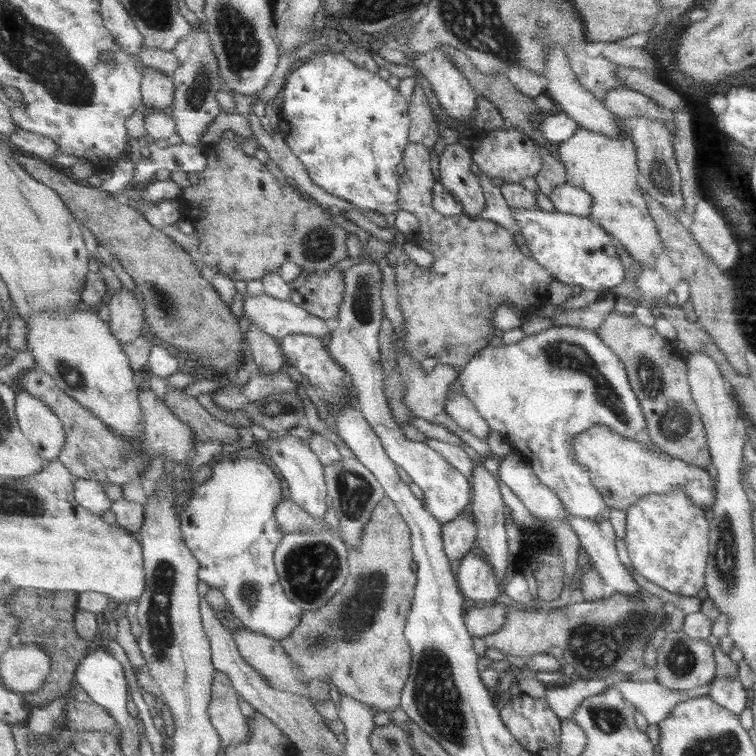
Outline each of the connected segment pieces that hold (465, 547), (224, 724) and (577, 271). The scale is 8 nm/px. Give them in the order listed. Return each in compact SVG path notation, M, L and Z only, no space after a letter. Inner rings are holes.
M462 513L456 520L443 526L446 540L446 553L451 562L461 561L477 549L479 526L477 516L472 513Z
M217 669L216 682L213 688L211 709L213 723L221 734L225 752L229 746L249 741L253 736L249 716L240 706L241 695L233 686L228 674Z
M539 207L528 210L527 208L511 208L514 211L514 222L518 222L519 232L524 237L526 244L541 265L550 271L550 274L560 282L574 286L579 290L596 290L600 296L612 294L613 288L618 286L625 277L621 258L618 256L616 240L606 233L591 217L576 216L558 210L548 212Z

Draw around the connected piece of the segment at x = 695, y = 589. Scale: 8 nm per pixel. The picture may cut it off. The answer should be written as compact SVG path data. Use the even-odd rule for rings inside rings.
M676 489L666 494L640 497L634 505L630 506L629 513L630 524L624 543L633 568L646 580L654 582L669 593L696 597L705 585L705 568L709 554L709 523L705 517L705 510L697 507L680 489Z

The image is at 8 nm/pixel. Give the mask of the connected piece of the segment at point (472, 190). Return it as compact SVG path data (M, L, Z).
M464 144L447 145L441 157L441 182L465 206L470 215L487 209L487 196L479 177L472 172L473 151Z

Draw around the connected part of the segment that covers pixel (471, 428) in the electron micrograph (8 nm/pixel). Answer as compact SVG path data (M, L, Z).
M467 394L456 396L447 402L447 410L450 416L472 436L478 436L482 441L488 441L492 428L482 416L480 410L474 406L474 402Z

